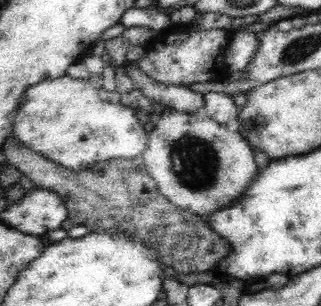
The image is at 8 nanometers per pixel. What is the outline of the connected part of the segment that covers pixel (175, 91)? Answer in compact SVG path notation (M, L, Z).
M134 63L125 64L124 69L126 75L138 84L134 88L138 91L142 90L146 97L150 95L151 99L158 100L163 108L170 107L184 113L194 114L204 105L204 94L194 92L188 86L161 85L151 81L151 79L145 79L145 75L137 69Z

